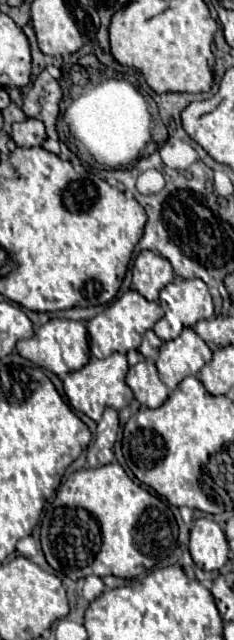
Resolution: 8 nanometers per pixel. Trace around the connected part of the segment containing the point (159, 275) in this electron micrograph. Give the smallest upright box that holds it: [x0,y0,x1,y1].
[132,250,174,300]

